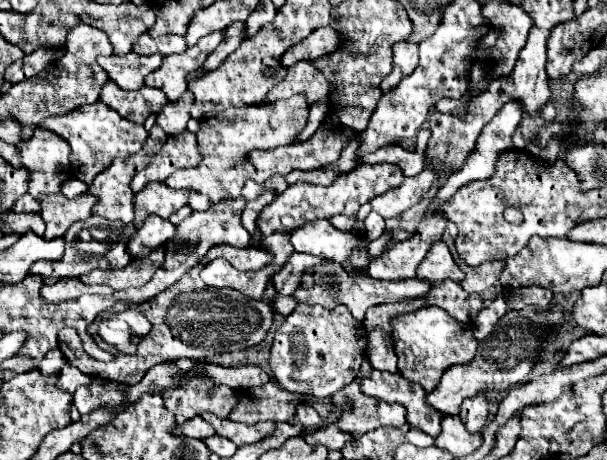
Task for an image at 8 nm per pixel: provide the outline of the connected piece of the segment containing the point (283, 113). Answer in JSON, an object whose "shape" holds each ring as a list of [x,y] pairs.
{"shape":[[[296,94],[288,100],[278,100],[272,104],[258,104],[258,106],[244,106],[244,108],[228,108],[220,116],[212,120],[202,120],[198,130],[198,148],[202,154],[202,162],[190,170],[178,170],[168,176],[166,184],[174,188],[190,188],[190,206],[192,210],[208,210],[212,204],[218,204],[226,198],[244,198],[246,208],[242,210],[242,224],[250,232],[262,240],[262,232],[256,226],[256,220],[266,204],[270,204],[288,182],[282,174],[272,176],[270,180],[258,184],[252,176],[256,176],[256,168],[248,162],[248,154],[256,148],[278,148],[292,144],[298,134],[304,130],[308,122],[310,106],[304,94]]]}

